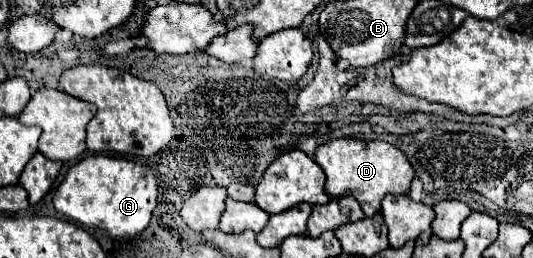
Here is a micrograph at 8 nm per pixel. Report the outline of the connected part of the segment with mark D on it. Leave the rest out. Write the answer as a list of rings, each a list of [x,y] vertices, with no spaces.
[[[331,139],[329,143],[317,147],[315,161],[327,175],[327,195],[333,199],[353,195],[359,201],[363,213],[369,217],[381,211],[381,201],[387,193],[407,195],[411,181],[415,179],[415,169],[407,161],[407,157],[395,145],[389,145],[385,141]]]

